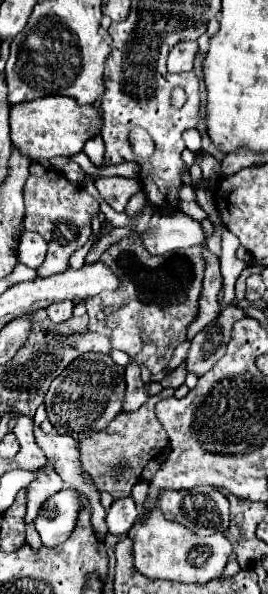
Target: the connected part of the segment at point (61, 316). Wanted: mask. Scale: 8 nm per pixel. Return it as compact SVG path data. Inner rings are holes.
M64 300L64 302L48 306L46 312L48 312L48 318L58 324L58 322L66 322L72 316L72 308L74 308L74 304L68 302L68 300Z

